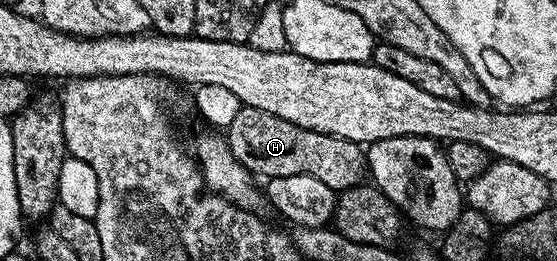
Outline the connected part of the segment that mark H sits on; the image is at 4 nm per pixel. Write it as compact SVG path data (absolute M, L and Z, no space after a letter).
M242 105L239 113L235 113L235 121L227 128L227 138L233 156L251 173L258 171L265 175L266 180L310 175L323 181L334 193L340 193L358 186L367 175L367 155L362 144L291 125L291 121L283 121L283 117L275 117L275 113L263 113L263 109Z

